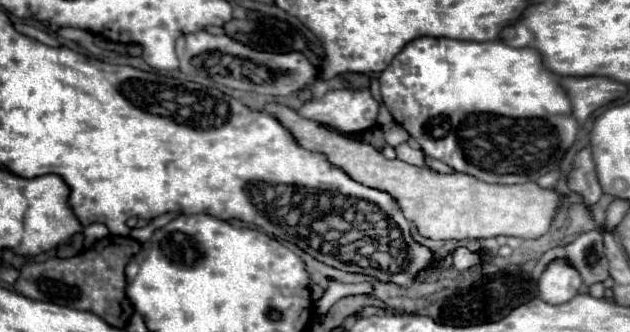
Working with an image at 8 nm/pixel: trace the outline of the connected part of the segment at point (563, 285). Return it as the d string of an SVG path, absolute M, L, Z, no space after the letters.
M553 261L539 277L539 297L549 305L561 305L571 301L581 285L581 275L575 269L569 269L565 261Z

